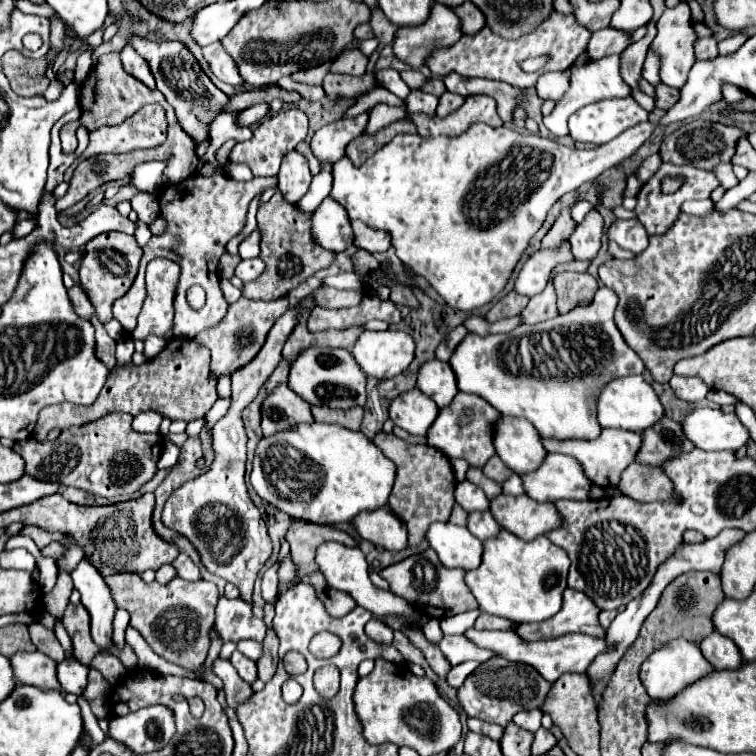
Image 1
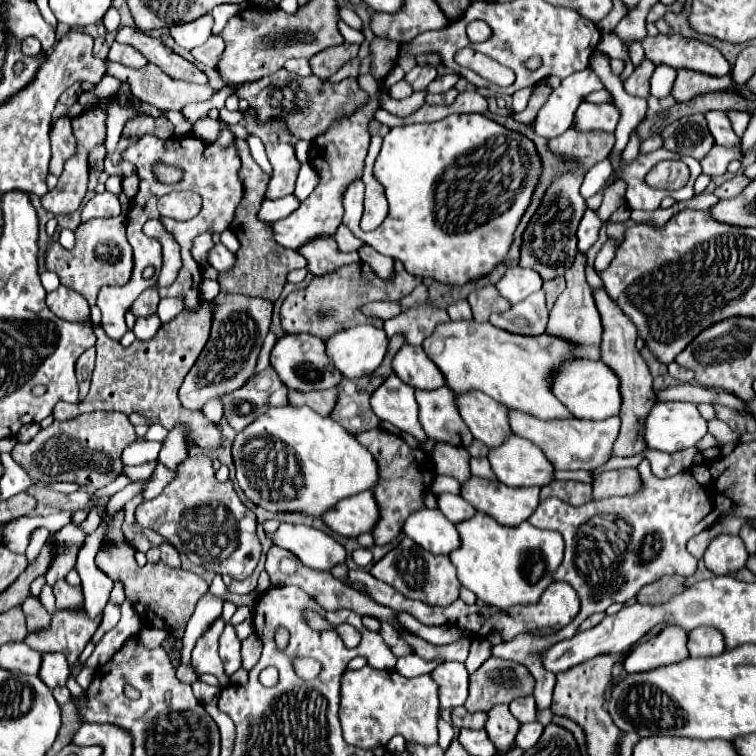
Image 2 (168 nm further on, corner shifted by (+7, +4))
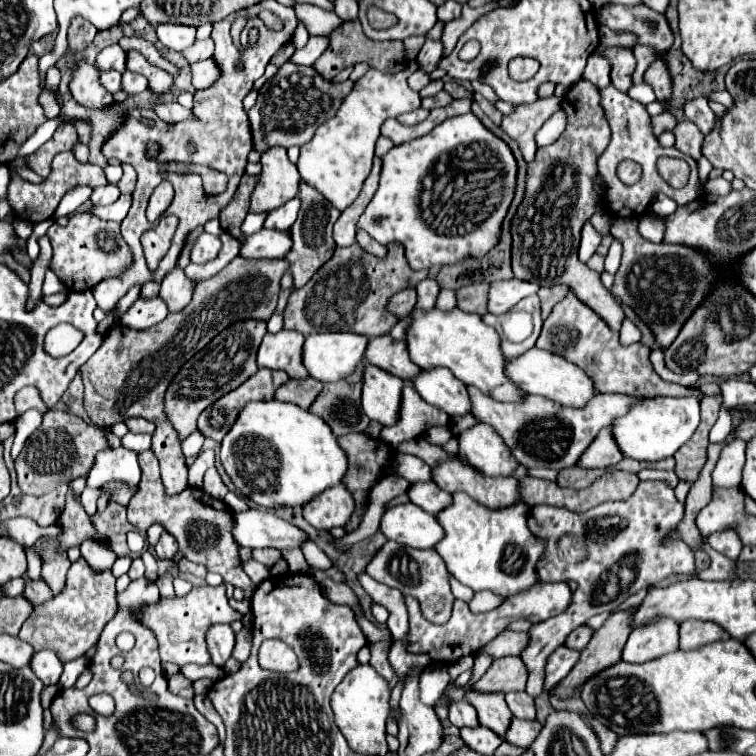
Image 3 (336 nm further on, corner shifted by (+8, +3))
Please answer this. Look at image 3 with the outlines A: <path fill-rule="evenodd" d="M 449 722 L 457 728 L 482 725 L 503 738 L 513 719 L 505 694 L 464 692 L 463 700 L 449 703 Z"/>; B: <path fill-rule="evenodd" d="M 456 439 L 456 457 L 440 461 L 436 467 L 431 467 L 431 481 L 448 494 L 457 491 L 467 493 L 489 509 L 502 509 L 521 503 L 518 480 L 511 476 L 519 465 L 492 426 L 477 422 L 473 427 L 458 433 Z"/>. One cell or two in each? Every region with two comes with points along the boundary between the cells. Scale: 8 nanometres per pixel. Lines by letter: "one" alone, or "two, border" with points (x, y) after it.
A: two, border (463, 700), (476, 711), (479, 724)
B: two, border (455, 457), (470, 464), (484, 475), (510, 476)

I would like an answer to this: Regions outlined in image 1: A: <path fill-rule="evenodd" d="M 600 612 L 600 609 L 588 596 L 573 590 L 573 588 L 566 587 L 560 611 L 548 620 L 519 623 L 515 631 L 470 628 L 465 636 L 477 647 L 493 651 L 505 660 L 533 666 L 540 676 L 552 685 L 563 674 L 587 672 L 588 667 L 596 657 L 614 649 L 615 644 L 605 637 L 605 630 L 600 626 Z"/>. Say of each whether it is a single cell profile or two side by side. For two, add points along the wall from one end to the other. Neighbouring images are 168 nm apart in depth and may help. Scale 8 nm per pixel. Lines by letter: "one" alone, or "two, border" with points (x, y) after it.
A: two, border (516, 630), (515, 632), (525, 641), (558, 637), (569, 632), (581, 632), (604, 637)

